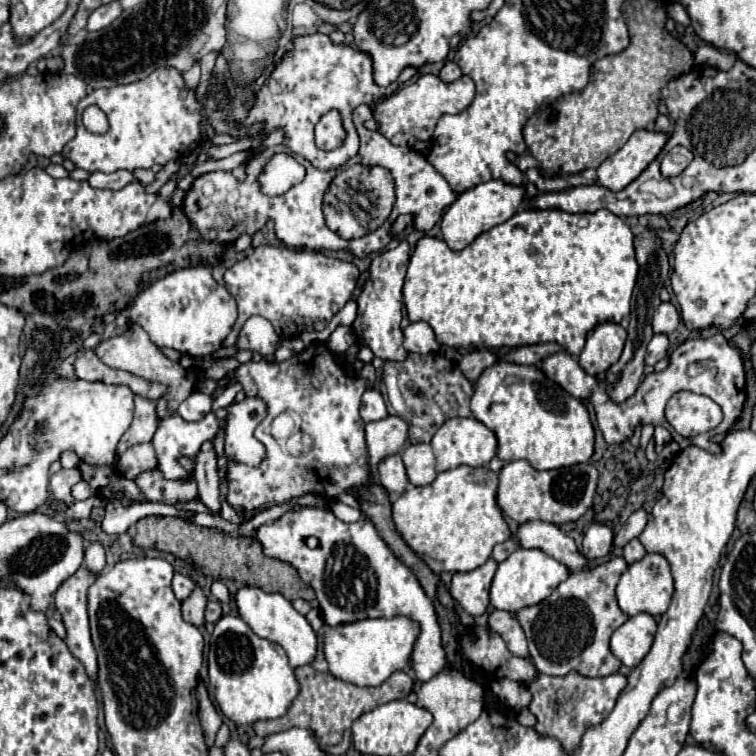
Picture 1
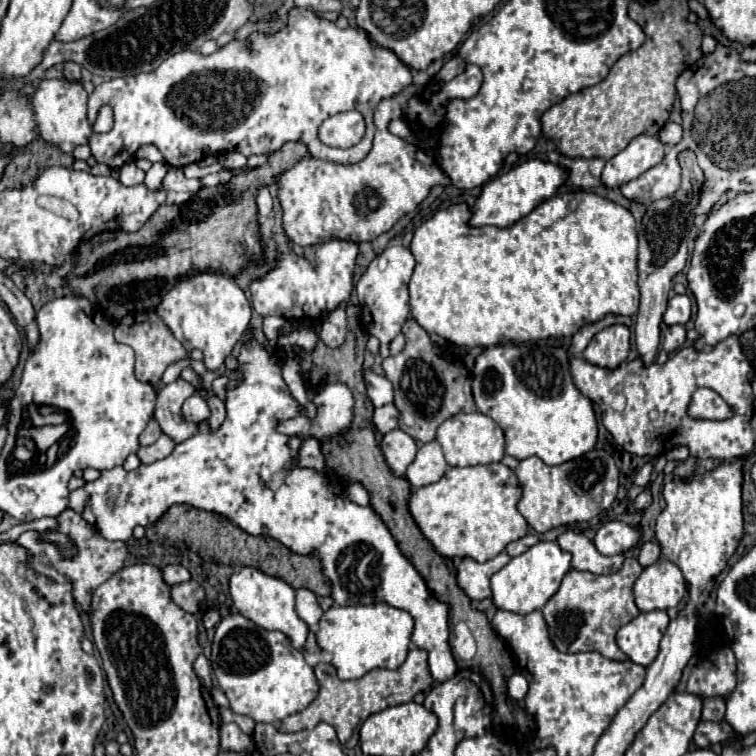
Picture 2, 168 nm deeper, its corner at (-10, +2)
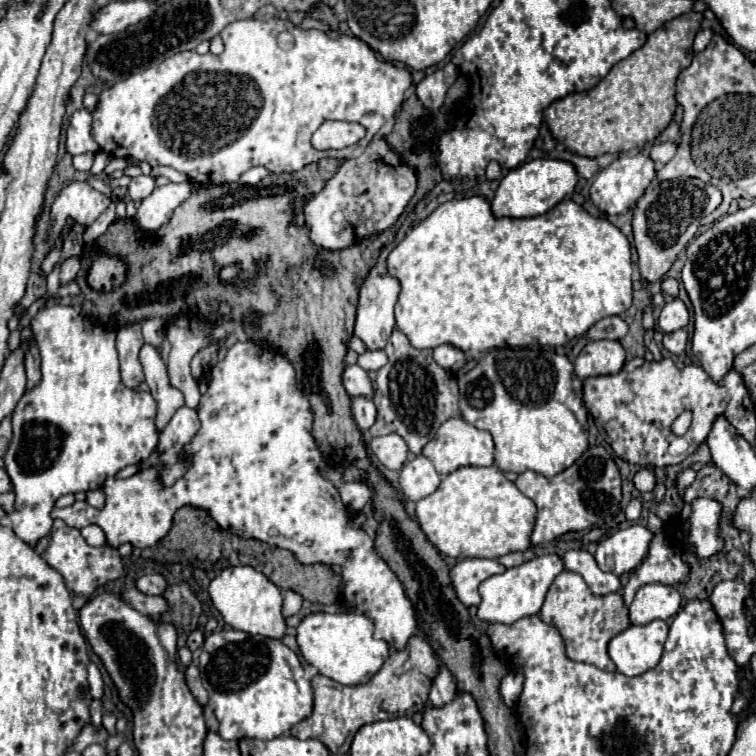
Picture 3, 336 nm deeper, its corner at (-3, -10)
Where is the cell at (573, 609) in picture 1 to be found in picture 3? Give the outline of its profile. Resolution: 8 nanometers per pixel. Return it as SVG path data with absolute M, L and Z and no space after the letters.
M562 570L546 594L544 606L540 610L540 618L546 624L552 624L560 632L564 646L566 646L566 656L570 660L588 662L608 672L616 670L614 662L608 656L608 642L630 626L628 606L624 604L624 598L620 592L596 596L586 586L580 574Z

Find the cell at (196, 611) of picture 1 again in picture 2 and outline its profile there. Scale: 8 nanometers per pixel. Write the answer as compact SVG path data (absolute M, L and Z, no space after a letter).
M187 580L187 582L171 586L171 598L185 612L197 614L199 608L201 608L201 604L205 602L205 590L195 580Z

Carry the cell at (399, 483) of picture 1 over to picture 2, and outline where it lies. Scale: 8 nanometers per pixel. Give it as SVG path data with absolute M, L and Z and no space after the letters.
M395 428L383 436L381 450L391 470L399 476L405 476L407 464L411 464L411 460L415 458L417 444L407 432L403 432L401 428Z

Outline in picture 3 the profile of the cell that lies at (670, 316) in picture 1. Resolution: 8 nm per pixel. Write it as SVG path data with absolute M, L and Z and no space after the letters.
M674 298L662 308L658 318L658 328L662 332L674 332L686 326L688 326L688 310L680 298Z

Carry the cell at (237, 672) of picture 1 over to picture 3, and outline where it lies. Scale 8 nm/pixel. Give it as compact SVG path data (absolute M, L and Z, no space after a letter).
M232 628L208 634L200 654L200 676L210 696L210 704L214 706L214 714L220 722L218 734L224 740L240 740L240 738L272 740L282 734L288 734L290 726L304 720L312 712L312 686L304 678L304 670L298 656L288 646L284 646L280 640L274 638L250 636L246 632Z

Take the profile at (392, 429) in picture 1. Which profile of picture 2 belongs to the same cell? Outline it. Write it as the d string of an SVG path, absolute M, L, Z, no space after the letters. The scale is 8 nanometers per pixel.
M385 404L381 408L375 408L373 412L373 424L381 434L387 434L391 428L397 428L399 426L397 418L399 418L399 412L393 404Z

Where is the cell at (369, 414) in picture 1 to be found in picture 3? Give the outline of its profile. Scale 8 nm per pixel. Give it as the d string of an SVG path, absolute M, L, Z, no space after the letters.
M358 364L346 366L346 370L342 374L342 382L344 382L344 388L350 396L374 398L374 388L372 388L372 382L368 378L368 372L362 370Z

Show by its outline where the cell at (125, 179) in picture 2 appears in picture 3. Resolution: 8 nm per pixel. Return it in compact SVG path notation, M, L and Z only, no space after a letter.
M138 176L132 178L132 182L128 184L128 196L132 200L144 200L146 196L150 196L154 190L154 178L152 176Z

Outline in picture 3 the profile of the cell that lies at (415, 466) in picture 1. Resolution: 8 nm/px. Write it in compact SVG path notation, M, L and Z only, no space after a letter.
M422 454L406 462L404 468L400 470L400 490L412 502L430 496L438 488L438 484L440 474L434 470L432 460L428 460Z

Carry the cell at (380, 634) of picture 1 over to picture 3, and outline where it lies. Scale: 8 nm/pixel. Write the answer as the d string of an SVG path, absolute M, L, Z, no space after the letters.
M310 614L298 624L298 646L302 656L320 670L322 676L332 678L342 686L366 684L390 656L384 640L374 638L374 624L364 614Z

